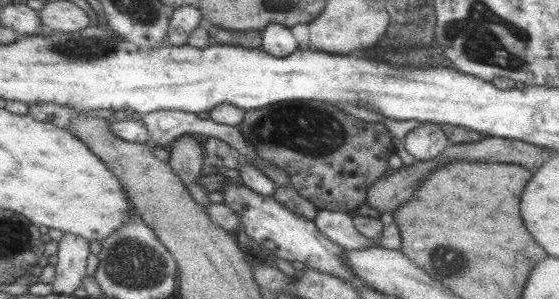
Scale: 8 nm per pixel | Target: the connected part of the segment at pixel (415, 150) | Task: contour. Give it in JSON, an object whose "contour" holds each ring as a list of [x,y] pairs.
{"contour":[[[431,122],[420,123],[408,133],[401,134],[401,139],[406,152],[416,161],[432,160],[450,144],[441,127]]]}

